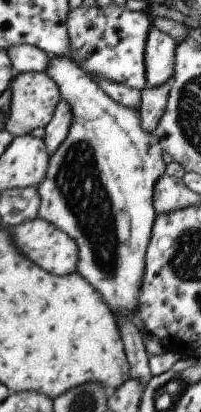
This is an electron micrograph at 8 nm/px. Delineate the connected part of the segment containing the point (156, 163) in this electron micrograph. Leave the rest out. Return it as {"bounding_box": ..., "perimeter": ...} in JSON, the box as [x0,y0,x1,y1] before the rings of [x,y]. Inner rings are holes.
{"bounding_box":[37,55,166,325],"perimeter":[[[49,55],[49,57],[49,64],[45,72],[58,86],[61,99],[71,107],[73,120],[66,139],[50,156],[49,166],[44,179],[37,185],[41,197],[39,217],[47,222],[53,223],[58,229],[66,232],[74,239],[79,249],[79,256],[76,264],[77,272],[82,275],[84,279],[87,279],[94,286],[94,289],[106,300],[106,303],[115,315],[115,319],[119,325],[120,316],[128,316],[131,319],[133,314],[136,313],[132,310],[137,309],[137,297],[139,294],[139,287],[142,285],[142,276],[145,266],[145,253],[151,238],[154,218],[157,216],[153,204],[154,186],[166,169],[166,164],[164,163],[164,159],[162,159],[164,151],[161,148],[157,136],[144,131],[144,128],[141,126],[138,110],[133,110],[116,103],[109,95],[106,95],[106,92],[72,58],[68,56],[52,55]]]}

